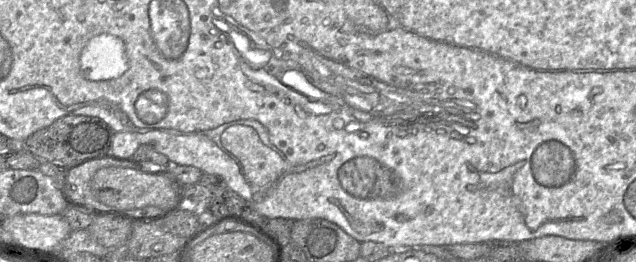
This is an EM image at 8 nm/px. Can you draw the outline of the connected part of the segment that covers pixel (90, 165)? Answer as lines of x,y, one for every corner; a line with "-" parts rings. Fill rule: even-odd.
106,155
104,157
90,159
67,169
64,181
64,194
68,196
73,204
88,209
103,211
103,209
110,208
99,202
94,197
91,190
91,179
96,171
104,167
110,167
110,163
119,167
127,167
143,171
143,167
140,167
140,164
131,161
130,158
114,158

